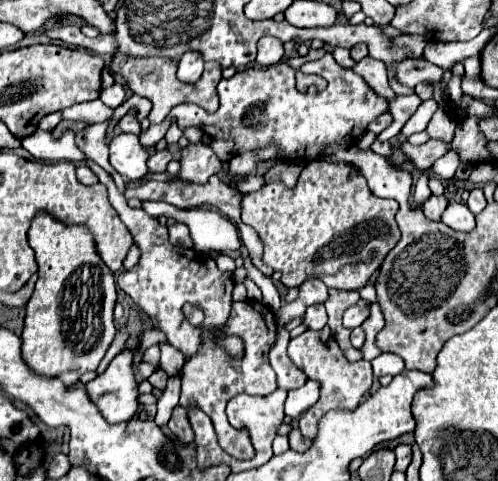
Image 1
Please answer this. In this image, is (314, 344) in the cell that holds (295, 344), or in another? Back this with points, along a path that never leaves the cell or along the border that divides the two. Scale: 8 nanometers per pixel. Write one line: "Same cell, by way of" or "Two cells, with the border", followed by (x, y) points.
Same cell, by way of (302, 350)

